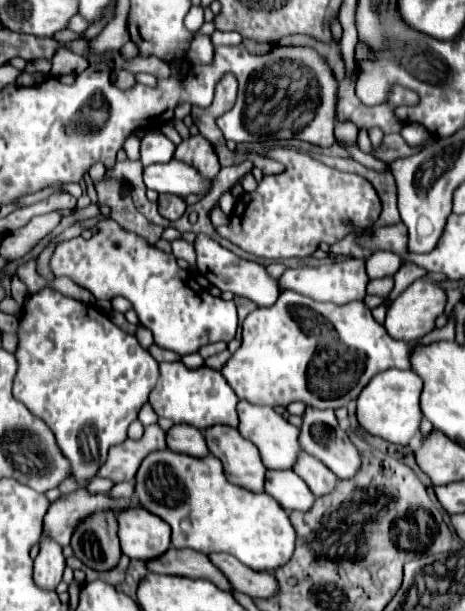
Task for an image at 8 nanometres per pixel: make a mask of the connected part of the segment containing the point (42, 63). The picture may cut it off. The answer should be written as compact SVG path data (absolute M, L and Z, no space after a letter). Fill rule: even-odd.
M39 59L35 60L35 62L29 62L27 66L23 69L23 71L29 73L34 73L34 72L49 73L51 66L52 66L51 60Z

